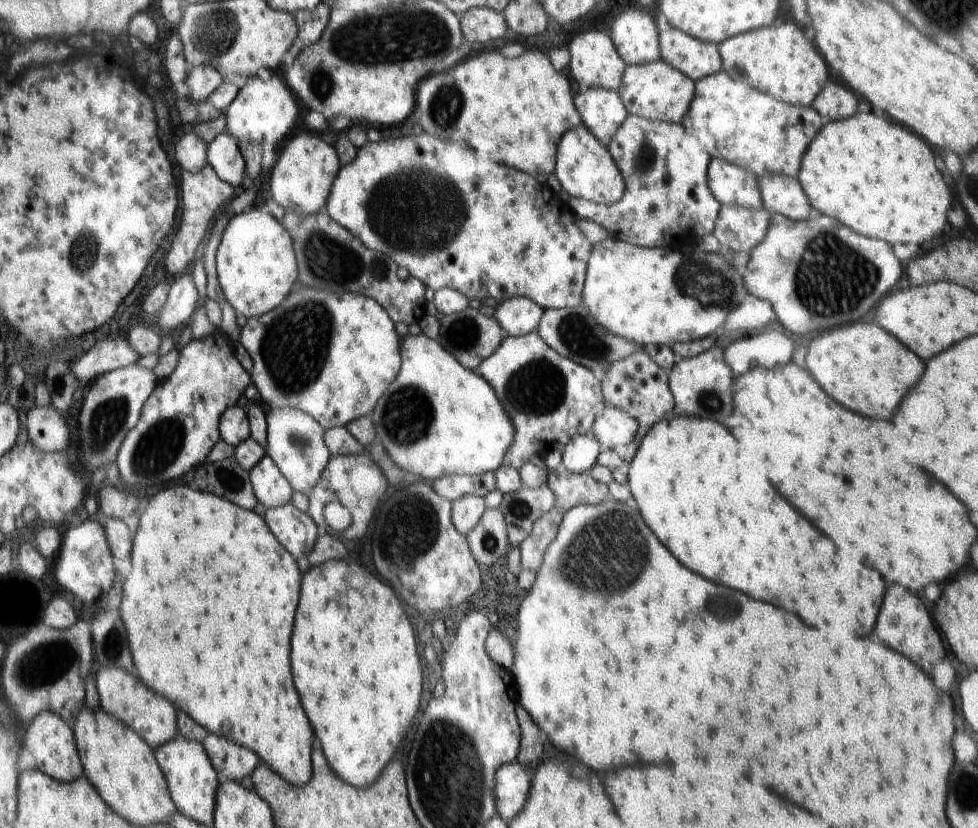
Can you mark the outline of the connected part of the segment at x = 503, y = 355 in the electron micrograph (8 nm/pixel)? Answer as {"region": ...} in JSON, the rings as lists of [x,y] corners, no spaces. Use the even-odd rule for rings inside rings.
{"region":[[[536,331],[523,337],[504,335],[497,349],[478,366],[477,372],[494,389],[513,422],[514,440],[502,465],[516,470],[534,454],[544,458],[556,444],[564,446],[573,436],[590,432],[605,406],[601,384],[594,373],[560,356]]]}

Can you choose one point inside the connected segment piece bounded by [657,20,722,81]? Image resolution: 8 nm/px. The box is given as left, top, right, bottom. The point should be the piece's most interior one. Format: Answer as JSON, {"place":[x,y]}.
{"place":[695,58]}

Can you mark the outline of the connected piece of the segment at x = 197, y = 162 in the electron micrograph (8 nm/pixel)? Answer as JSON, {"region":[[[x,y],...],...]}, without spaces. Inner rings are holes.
{"region":[[[192,132],[178,139],[174,154],[183,171],[197,173],[207,164],[207,143]]]}

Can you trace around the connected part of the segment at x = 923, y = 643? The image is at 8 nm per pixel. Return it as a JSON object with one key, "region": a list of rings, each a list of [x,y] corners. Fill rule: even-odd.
{"region":[[[898,584],[888,586],[884,604],[896,604],[896,608],[880,608],[878,622],[874,628],[876,636],[884,644],[888,644],[892,650],[896,650],[902,656],[906,656],[908,660],[912,660],[916,666],[924,668],[926,674],[932,674],[934,666],[946,658],[946,652],[944,652],[942,638],[940,638],[934,622],[932,622],[932,618],[928,616],[924,604],[916,596],[912,596],[906,588],[898,586]]]}

